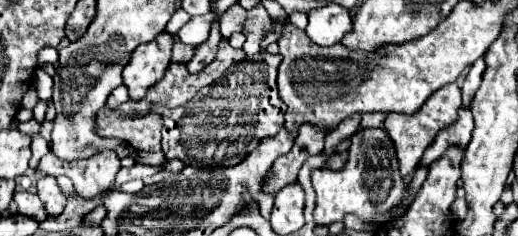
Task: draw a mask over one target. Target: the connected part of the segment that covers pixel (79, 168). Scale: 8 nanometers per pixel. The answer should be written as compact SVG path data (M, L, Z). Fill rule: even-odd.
M102 151L88 159L64 165L64 161L60 161L56 155L48 153L40 159L38 171L46 175L66 175L72 179L80 197L94 199L114 189L114 179L120 171L120 159L114 151Z

